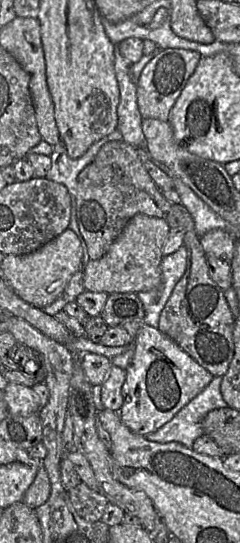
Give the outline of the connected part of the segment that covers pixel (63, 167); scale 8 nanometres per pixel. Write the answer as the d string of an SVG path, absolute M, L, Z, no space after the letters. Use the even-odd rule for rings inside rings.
M115 130L113 133L91 145L87 152L77 159L70 158L64 144L60 142L53 146L54 149L50 155L52 165L45 178L63 184L71 195L72 213L68 229L73 230L81 240L83 247L83 267L91 260L88 258L86 244L79 233L78 224L76 221L75 196L77 193L77 178L79 173L86 166L95 161L96 155L105 144L117 140L122 140L122 134L118 130Z

